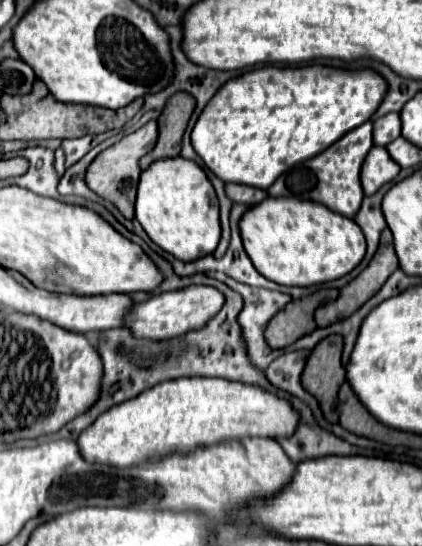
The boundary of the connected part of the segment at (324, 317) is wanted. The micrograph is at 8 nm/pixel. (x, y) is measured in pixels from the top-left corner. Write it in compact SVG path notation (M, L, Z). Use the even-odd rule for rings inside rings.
M386 229L380 239L380 247L376 255L372 257L372 263L346 287L340 289L340 295L336 301L322 305L314 313L314 321L318 327L328 327L336 321L342 321L350 317L356 309L360 309L372 295L378 293L378 289L386 283L386 279L398 269L398 259L392 245L392 235Z

